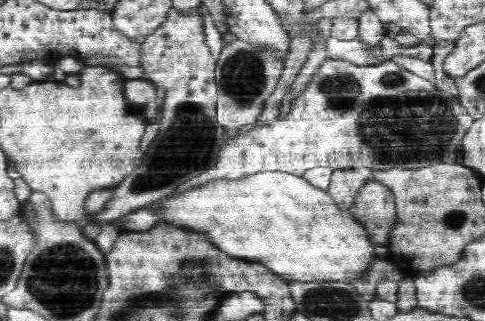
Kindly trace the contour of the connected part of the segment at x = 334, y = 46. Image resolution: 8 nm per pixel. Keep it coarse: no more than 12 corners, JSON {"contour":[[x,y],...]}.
{"contour":[[383,35],[376,43],[357,37],[326,43],[327,56],[381,66],[395,56],[431,60],[433,49],[403,46]]}

